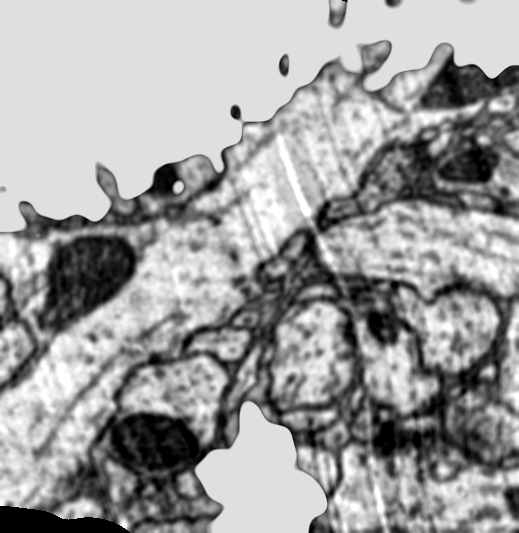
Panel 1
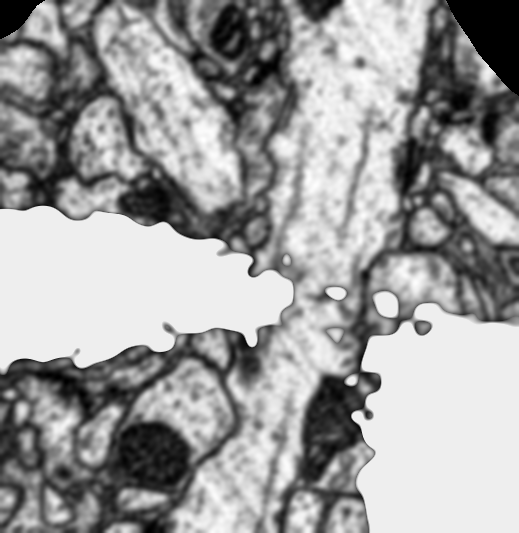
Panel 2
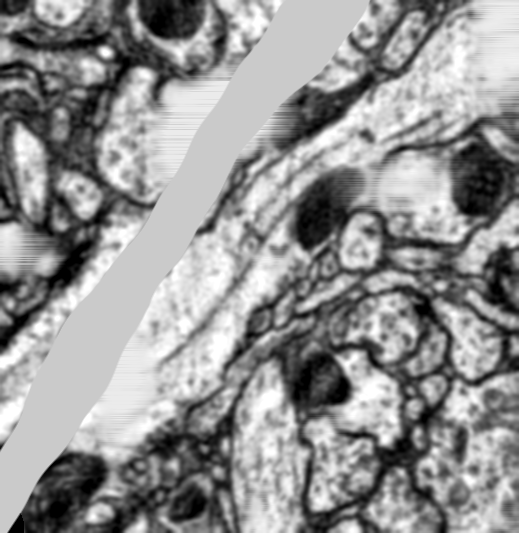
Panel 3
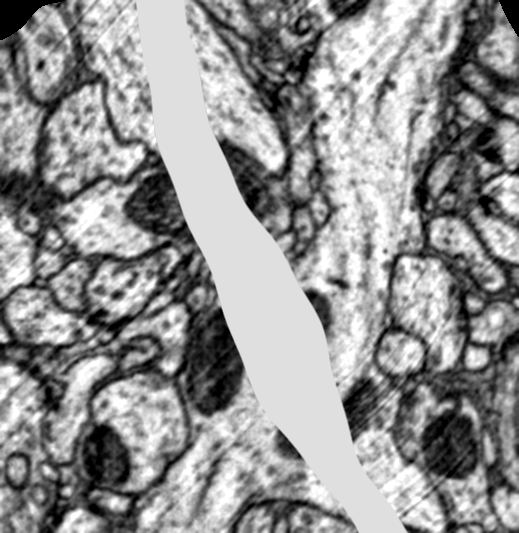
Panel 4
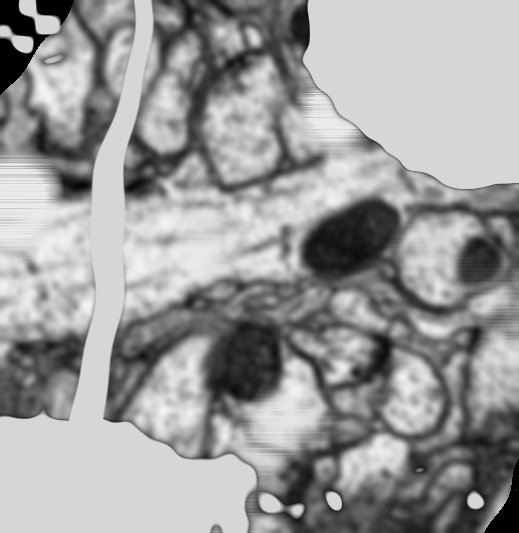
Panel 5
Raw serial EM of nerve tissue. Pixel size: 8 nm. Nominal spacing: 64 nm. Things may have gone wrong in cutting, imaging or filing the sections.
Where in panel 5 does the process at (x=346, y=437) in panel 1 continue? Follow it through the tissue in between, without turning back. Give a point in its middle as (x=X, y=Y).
(x=347, y=431)

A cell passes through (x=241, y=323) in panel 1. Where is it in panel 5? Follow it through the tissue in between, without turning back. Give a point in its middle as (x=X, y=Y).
(x=307, y=301)

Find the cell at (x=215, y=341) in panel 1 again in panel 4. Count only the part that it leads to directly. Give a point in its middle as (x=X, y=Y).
(x=170, y=324)

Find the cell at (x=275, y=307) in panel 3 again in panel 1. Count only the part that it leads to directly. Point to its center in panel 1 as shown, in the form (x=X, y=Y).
(x=279, y=268)

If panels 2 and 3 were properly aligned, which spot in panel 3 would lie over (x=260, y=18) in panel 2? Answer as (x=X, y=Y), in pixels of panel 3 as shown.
(x=155, y=487)

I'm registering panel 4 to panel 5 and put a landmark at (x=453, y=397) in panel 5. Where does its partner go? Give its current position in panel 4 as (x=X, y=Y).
(x=18, y=345)

